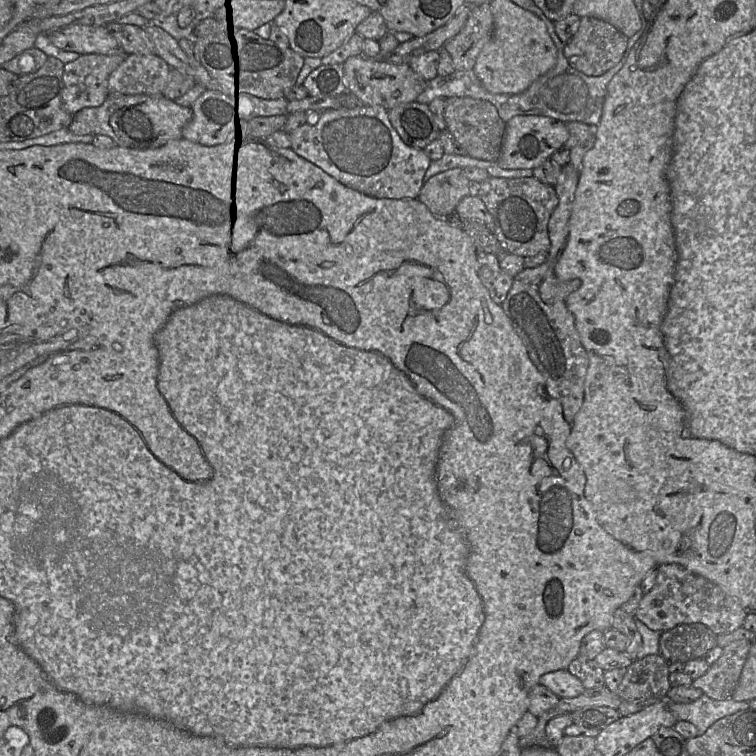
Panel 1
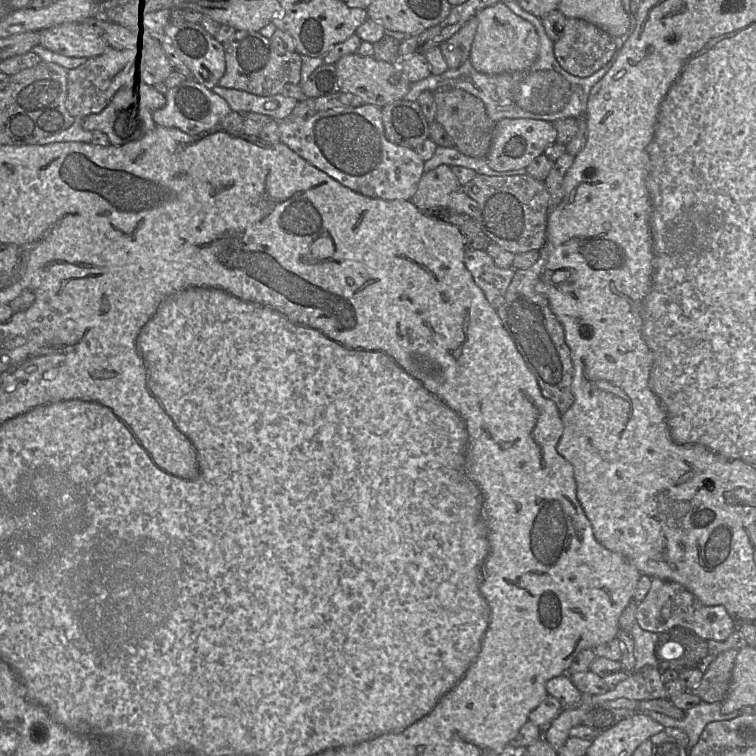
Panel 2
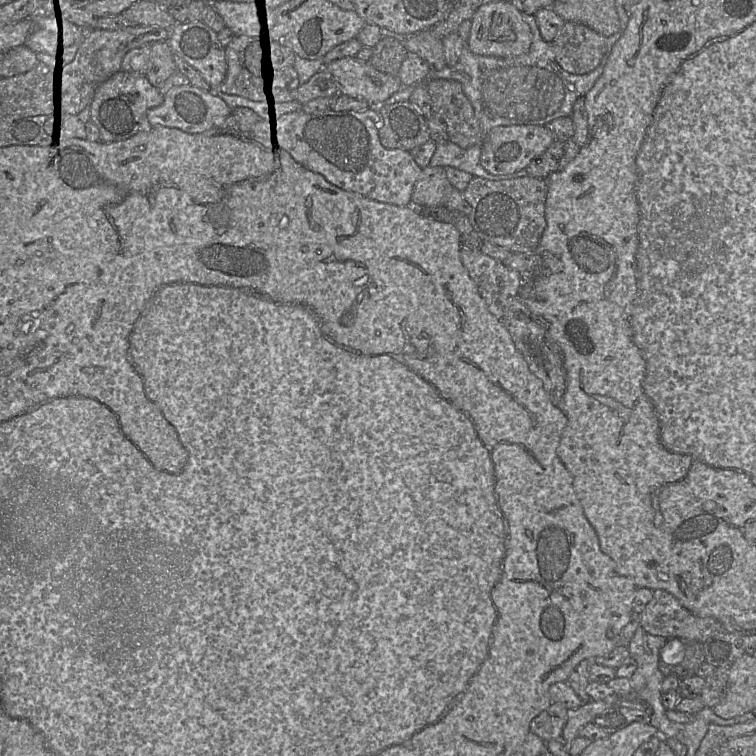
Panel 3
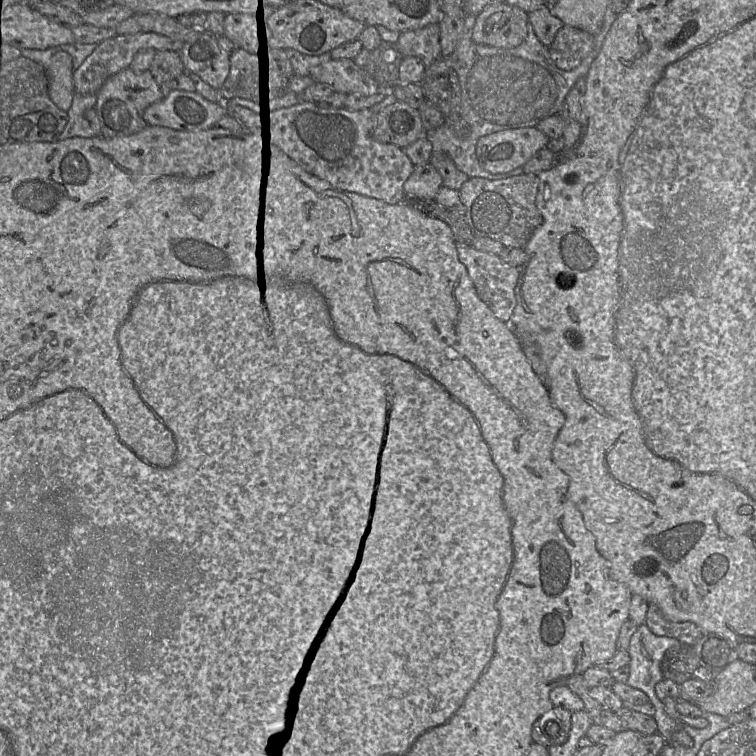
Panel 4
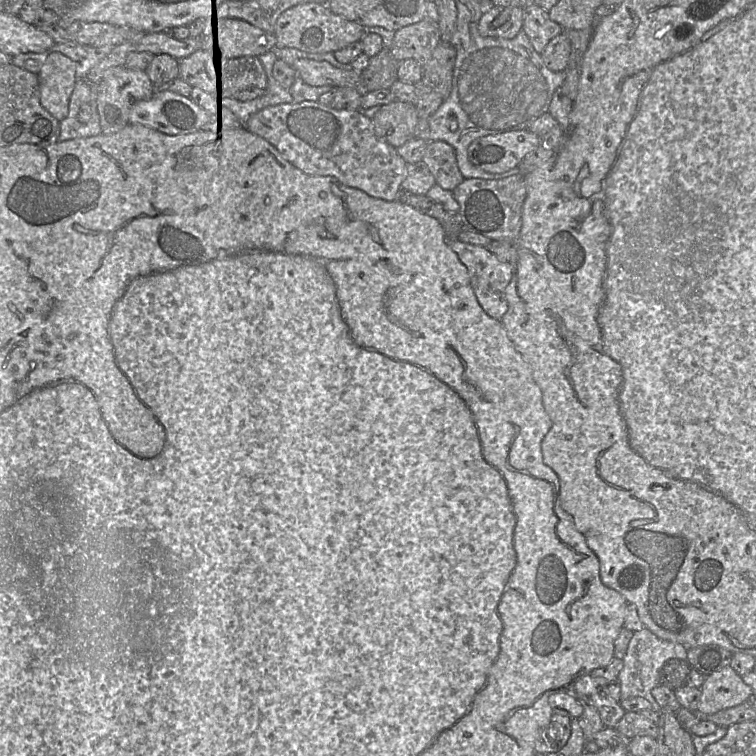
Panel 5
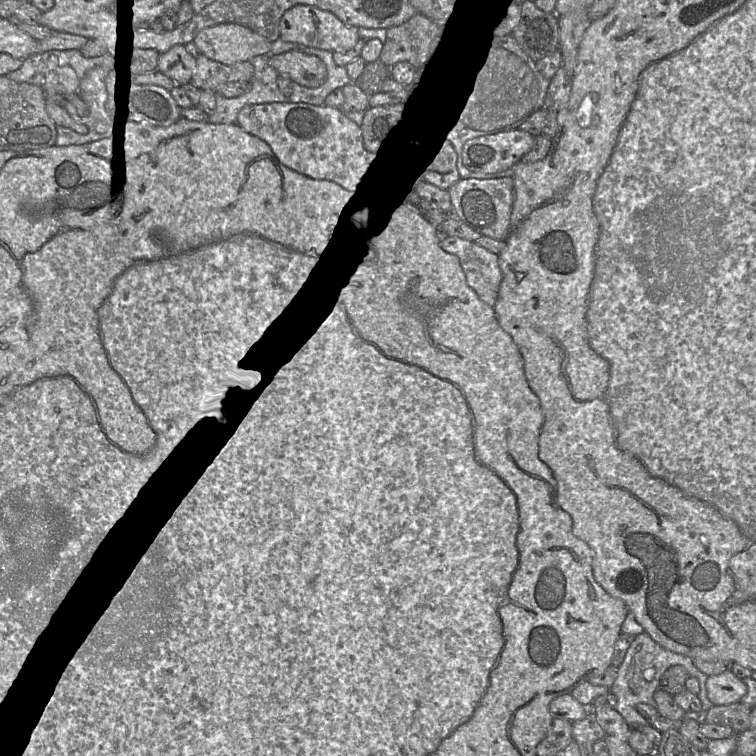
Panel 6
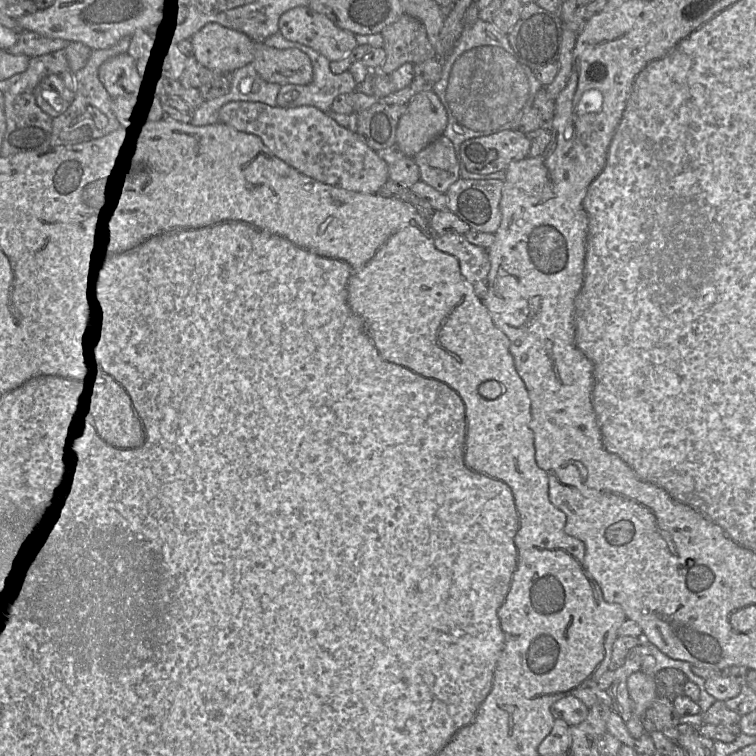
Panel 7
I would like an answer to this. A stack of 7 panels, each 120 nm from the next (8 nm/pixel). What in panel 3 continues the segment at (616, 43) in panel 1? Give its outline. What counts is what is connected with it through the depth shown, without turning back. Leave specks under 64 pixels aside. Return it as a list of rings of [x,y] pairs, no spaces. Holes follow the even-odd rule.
[[[565,21],[551,45],[563,70],[584,75],[601,63],[607,52],[607,38],[581,23]]]

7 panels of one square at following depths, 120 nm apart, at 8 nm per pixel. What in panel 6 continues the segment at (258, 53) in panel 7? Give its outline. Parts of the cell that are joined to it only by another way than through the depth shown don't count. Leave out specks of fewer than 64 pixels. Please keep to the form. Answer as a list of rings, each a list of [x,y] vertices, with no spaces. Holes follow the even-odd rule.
[[[299,51],[269,56],[270,65],[280,77],[307,87],[320,87],[327,79],[327,67],[318,57]]]

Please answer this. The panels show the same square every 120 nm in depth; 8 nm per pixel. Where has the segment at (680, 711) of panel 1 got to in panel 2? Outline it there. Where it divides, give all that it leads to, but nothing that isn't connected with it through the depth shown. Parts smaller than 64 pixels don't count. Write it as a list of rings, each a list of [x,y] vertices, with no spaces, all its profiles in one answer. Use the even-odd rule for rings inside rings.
[[[701,701],[698,705],[685,711],[682,719],[674,719],[655,711],[648,712],[648,714],[652,719],[666,728],[679,728],[686,732],[689,737],[689,746],[687,749],[690,751],[697,744],[702,732],[709,723],[734,719],[742,715],[744,708],[742,707],[730,714],[722,714],[721,703]]]

